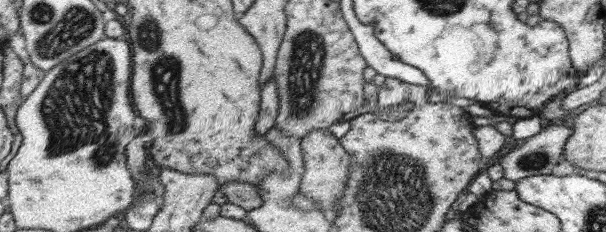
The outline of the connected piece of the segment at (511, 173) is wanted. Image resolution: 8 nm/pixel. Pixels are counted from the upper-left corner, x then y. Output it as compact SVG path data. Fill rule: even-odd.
M544 123L540 131L525 138L500 161L505 168L505 178L517 183L522 178L552 174L550 170L565 158L565 144L572 128Z

